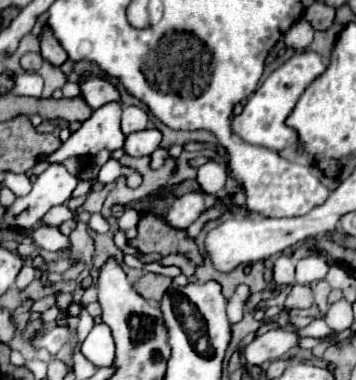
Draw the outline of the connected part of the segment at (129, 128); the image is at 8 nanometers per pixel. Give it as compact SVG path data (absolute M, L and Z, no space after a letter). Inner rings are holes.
M126 106L122 110L122 132L132 134L138 130L144 130L148 124L148 114L142 108L136 106Z

